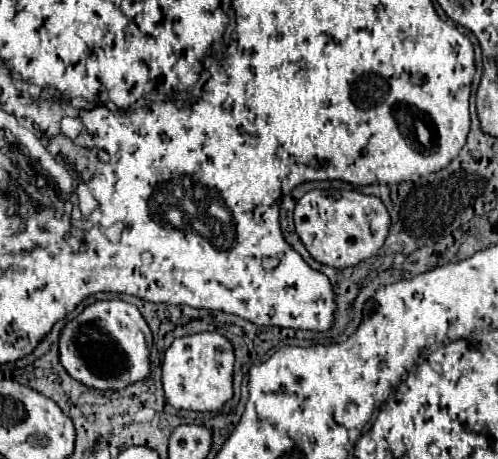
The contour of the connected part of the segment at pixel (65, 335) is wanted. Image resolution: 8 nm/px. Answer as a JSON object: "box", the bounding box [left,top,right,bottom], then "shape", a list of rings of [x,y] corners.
{"box":[60,299,152,389],"shape":[[[120,299],[96,301],[62,329],[60,363],[70,377],[86,387],[124,389],[150,375],[150,347],[152,331],[134,305]]]}

